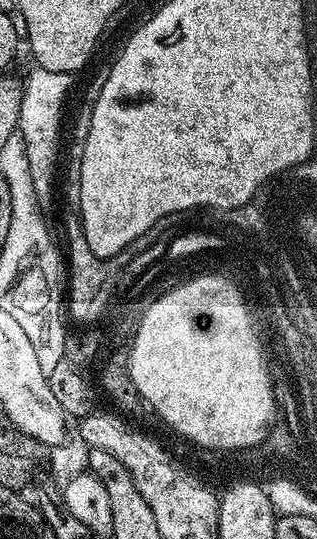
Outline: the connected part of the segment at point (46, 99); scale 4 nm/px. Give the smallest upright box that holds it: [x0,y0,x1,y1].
[18,67,74,209]

